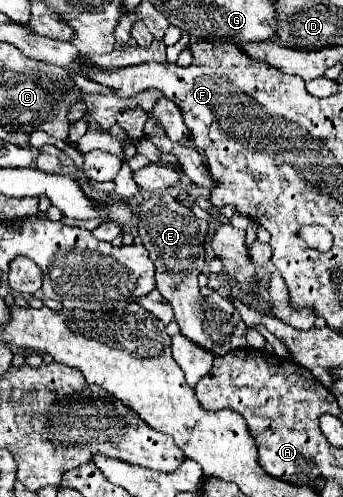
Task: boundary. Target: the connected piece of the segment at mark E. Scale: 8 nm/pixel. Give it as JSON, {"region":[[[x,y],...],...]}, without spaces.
{"region":[[[170,193],[150,195],[138,207],[136,215],[136,231],[140,235],[142,245],[148,249],[150,259],[156,265],[156,289],[172,303],[180,333],[196,345],[208,349],[216,357],[222,357],[232,349],[246,347],[246,323],[240,319],[230,299],[218,295],[218,305],[214,305],[210,299],[204,299],[198,289],[196,277],[204,269],[202,245],[208,233],[208,223],[204,219],[198,219]]]}

